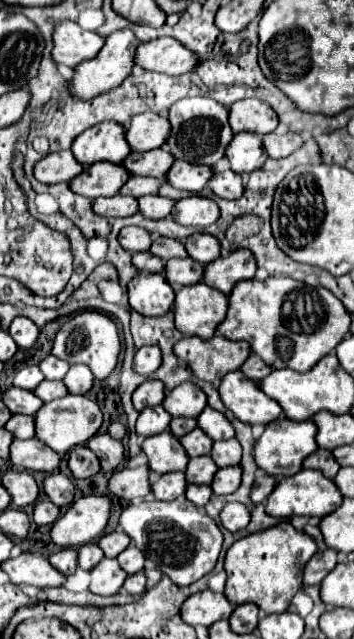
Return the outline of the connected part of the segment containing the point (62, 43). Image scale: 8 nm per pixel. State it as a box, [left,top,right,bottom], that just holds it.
[51,20,103,68]

